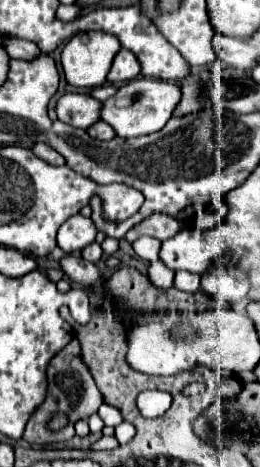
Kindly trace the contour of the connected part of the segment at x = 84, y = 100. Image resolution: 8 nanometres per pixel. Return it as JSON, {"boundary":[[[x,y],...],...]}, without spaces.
{"boundary":[[[66,93],[56,103],[56,113],[62,123],[78,129],[88,129],[100,119],[100,101],[86,93]]]}

